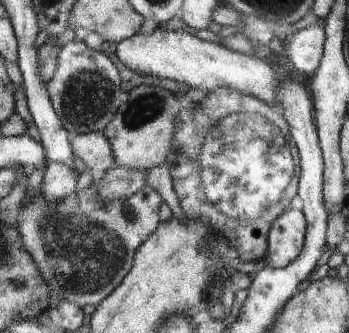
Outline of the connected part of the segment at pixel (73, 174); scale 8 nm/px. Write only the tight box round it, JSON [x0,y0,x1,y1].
[41,162,80,202]

